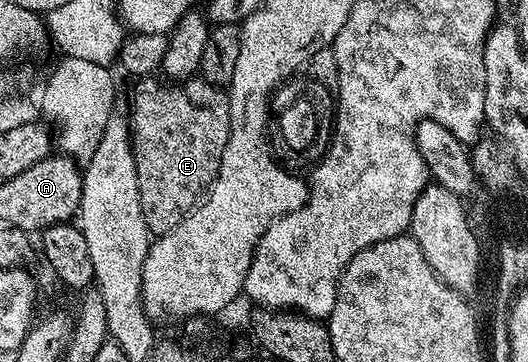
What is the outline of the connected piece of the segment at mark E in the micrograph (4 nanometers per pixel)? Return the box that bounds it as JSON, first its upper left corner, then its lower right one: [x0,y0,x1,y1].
[128,76,230,235]

